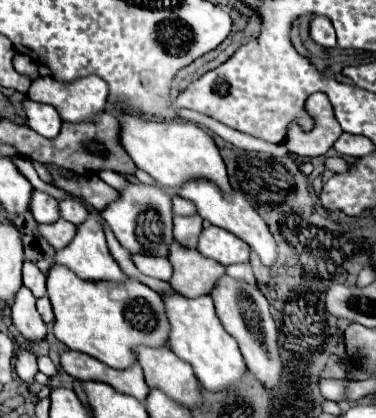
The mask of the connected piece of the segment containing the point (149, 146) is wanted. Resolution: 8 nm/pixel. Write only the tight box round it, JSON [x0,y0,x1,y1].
[120,112,230,192]

